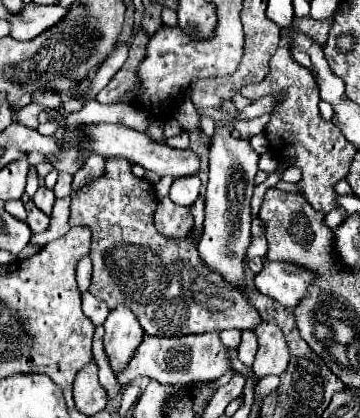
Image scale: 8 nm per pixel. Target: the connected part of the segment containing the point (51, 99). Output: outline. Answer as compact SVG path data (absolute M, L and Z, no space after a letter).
M38 91L38 93L34 93L32 97L44 108L58 109L60 115L68 115L63 109L60 109L61 99L56 93L52 93L52 91Z

